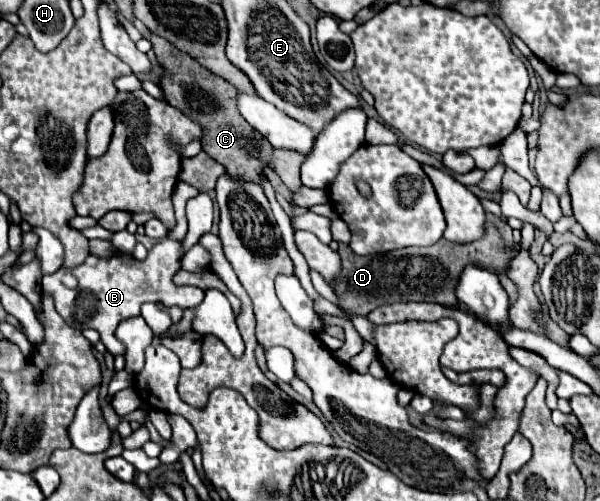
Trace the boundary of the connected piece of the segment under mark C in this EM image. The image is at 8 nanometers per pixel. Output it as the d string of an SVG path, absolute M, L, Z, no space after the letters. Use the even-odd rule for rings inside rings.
M151 33L149 41L153 45L157 61L161 63L165 71L159 83L159 87L163 89L165 101L181 109L187 117L191 117L205 129L203 151L209 153L221 165L225 165L231 177L259 183L261 167L267 165L267 161L271 159L273 147L237 111L237 89L225 79L221 79L219 75L213 75L207 67L197 63L197 59L193 59L191 55L181 53L175 45L169 45L163 37L157 37Z

